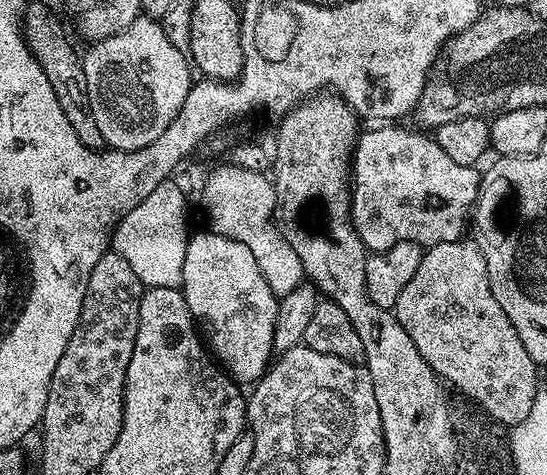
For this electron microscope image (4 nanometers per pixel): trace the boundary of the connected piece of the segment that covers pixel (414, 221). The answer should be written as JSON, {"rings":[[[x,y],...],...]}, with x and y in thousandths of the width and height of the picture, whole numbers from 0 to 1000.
{"rings":[[[700,259],[691,267],[678,267],[673,276],[658,278],[656,295],[649,301],[649,320],[645,324],[645,404],[642,411],[642,469],[649,491],[664,507],[664,518],[678,533],[700,533],[711,520],[718,520],[735,507],[753,507],[770,520],[786,520],[799,512],[821,512],[823,507],[841,505],[848,497],[846,480],[856,480],[857,459],[863,455],[868,438],[868,425],[876,421],[876,383],[879,364],[870,349],[845,347],[834,343],[832,337],[821,335],[821,326],[814,326],[814,318],[806,318],[806,309],[795,299],[793,286],[782,284],[779,278],[759,272],[735,272],[729,259]]]}

